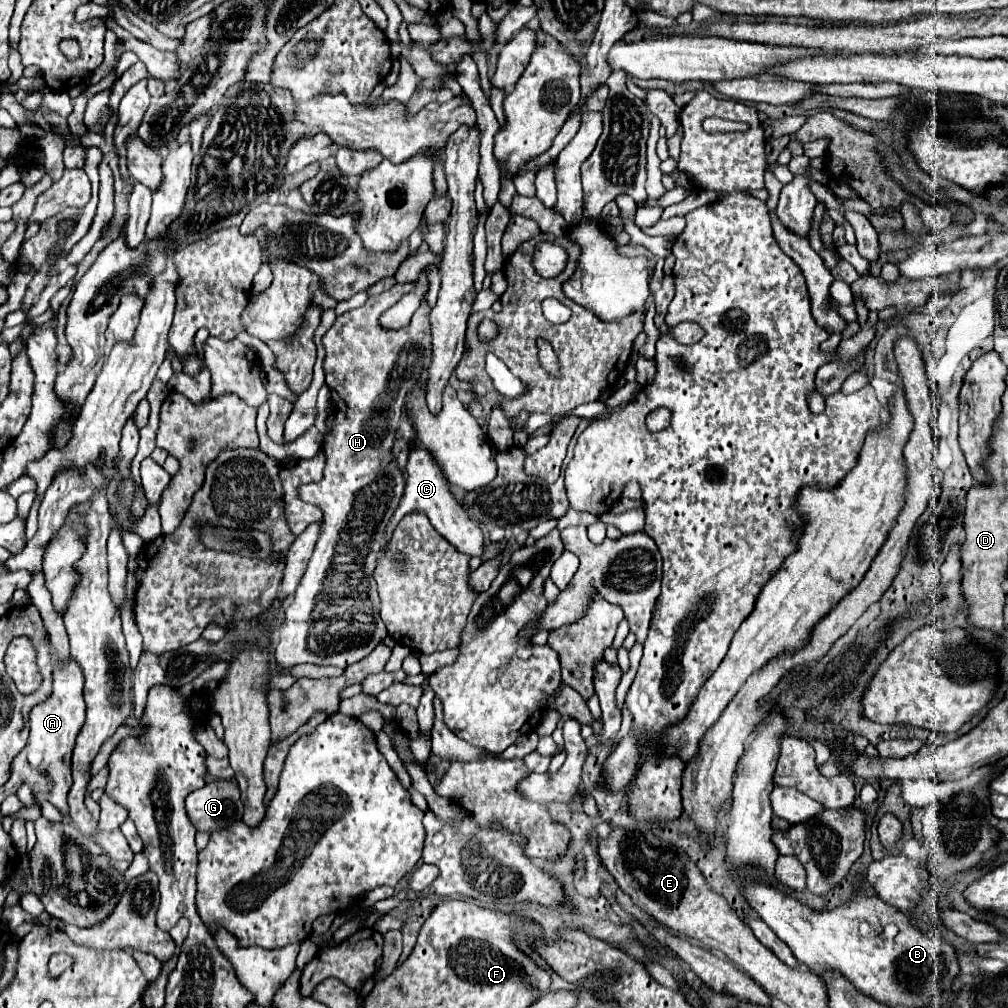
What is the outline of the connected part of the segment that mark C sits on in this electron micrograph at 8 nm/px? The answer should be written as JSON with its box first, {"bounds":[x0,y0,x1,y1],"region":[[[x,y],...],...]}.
{"bounds":[384,444,483,556],"region":[[[413,444],[409,448],[409,460],[407,460],[407,478],[405,478],[405,492],[401,498],[399,508],[395,510],[389,524],[386,528],[386,542],[384,548],[391,541],[393,528],[397,527],[397,522],[409,514],[409,512],[423,512],[427,514],[427,518],[431,520],[433,528],[445,536],[457,550],[463,550],[469,556],[481,556],[483,554],[483,532],[479,528],[479,524],[475,520],[471,520],[467,516],[467,512],[463,510],[463,506],[457,502],[457,498],[453,496],[449,482],[445,478],[445,474],[439,470],[439,466],[435,466],[435,460],[431,458],[431,454],[423,448],[419,448],[417,444]]]}

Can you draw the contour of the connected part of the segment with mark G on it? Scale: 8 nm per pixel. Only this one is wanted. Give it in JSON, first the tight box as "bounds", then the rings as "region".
{"bounds":[185,780,243,832],"region":[[[215,780],[191,792],[185,800],[187,816],[197,832],[217,832],[243,818],[239,786],[233,780]]]}

